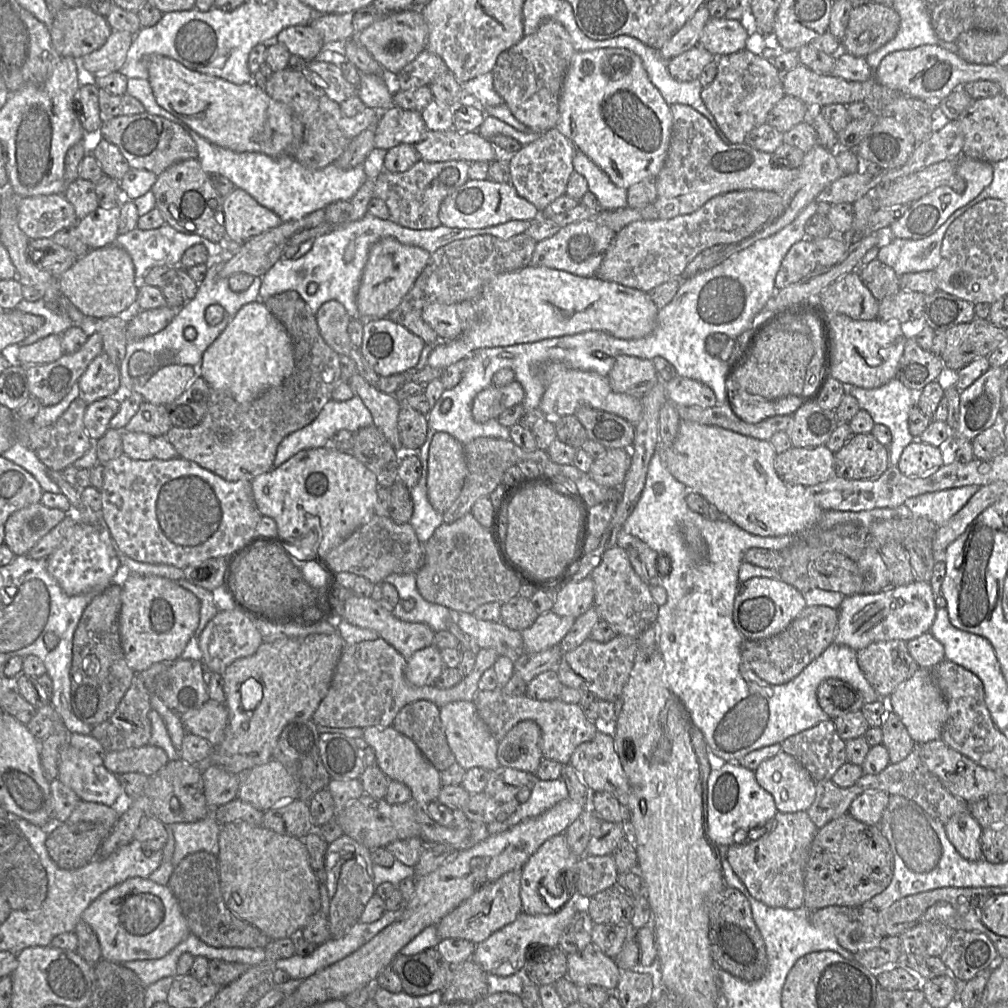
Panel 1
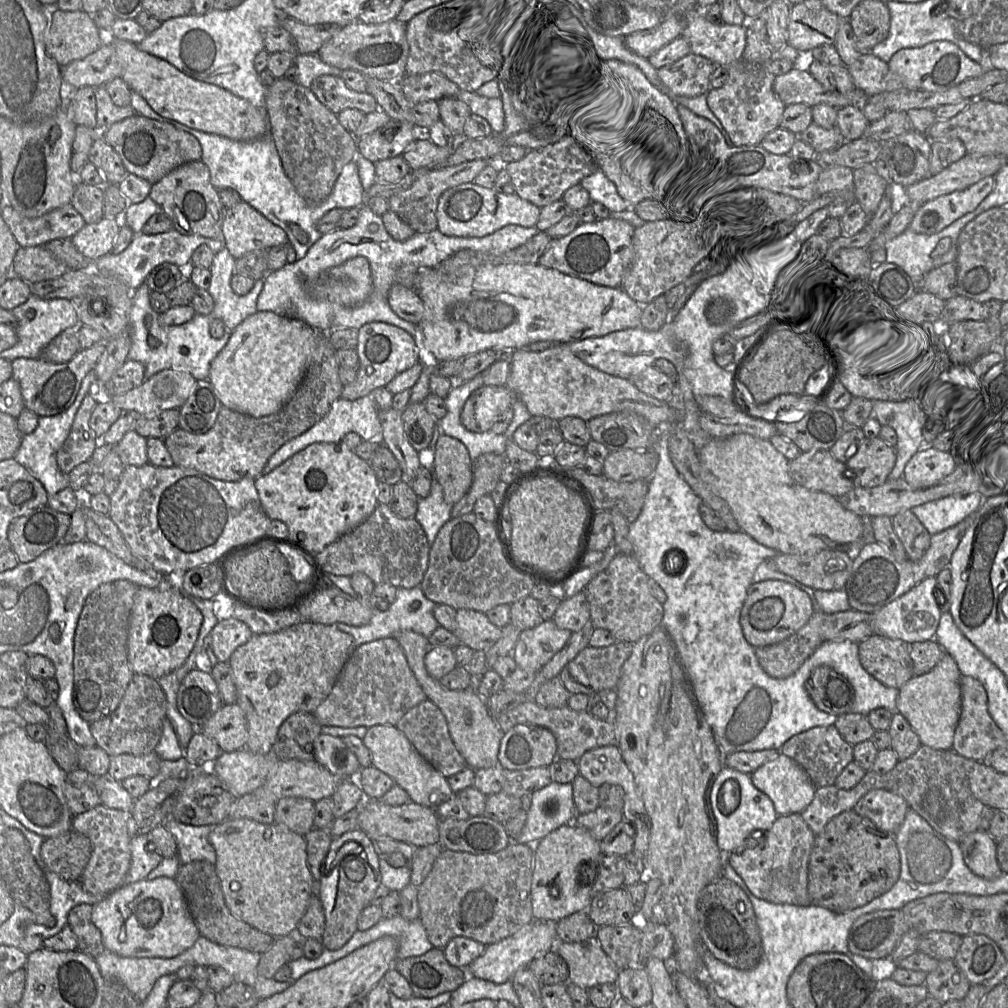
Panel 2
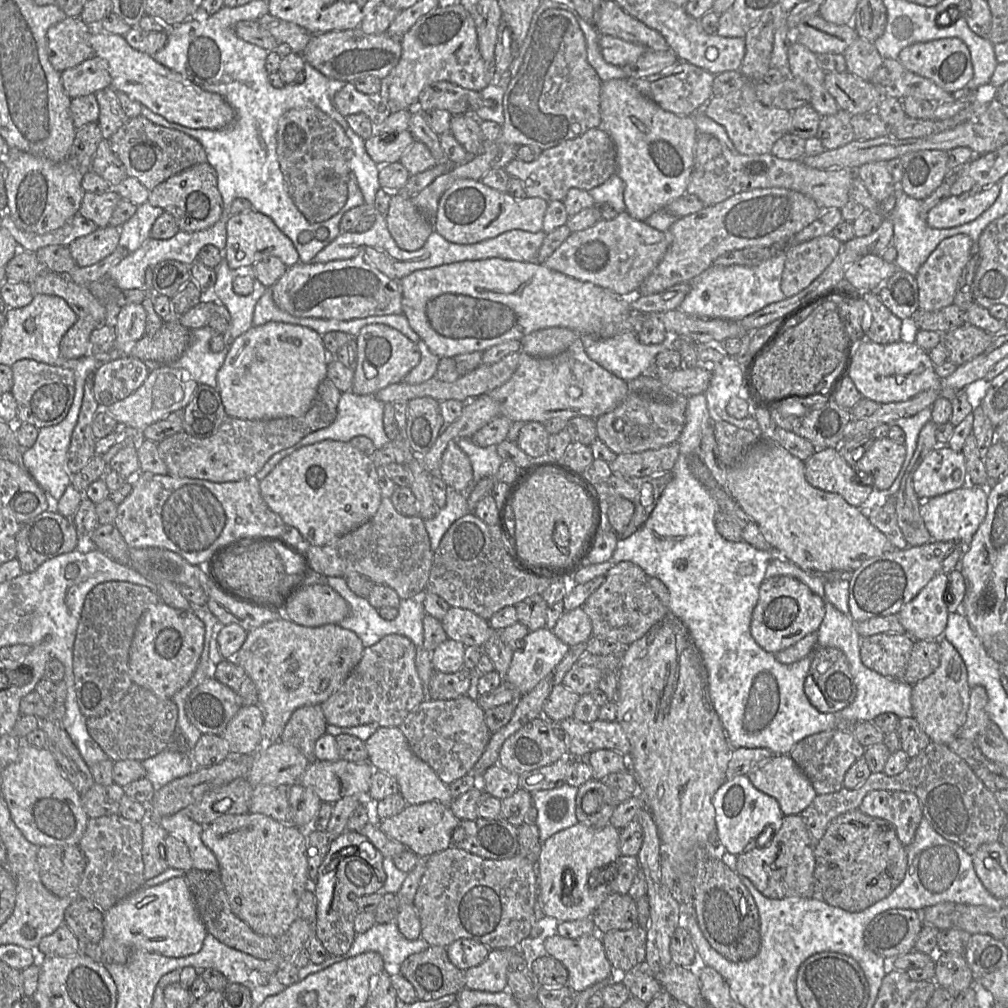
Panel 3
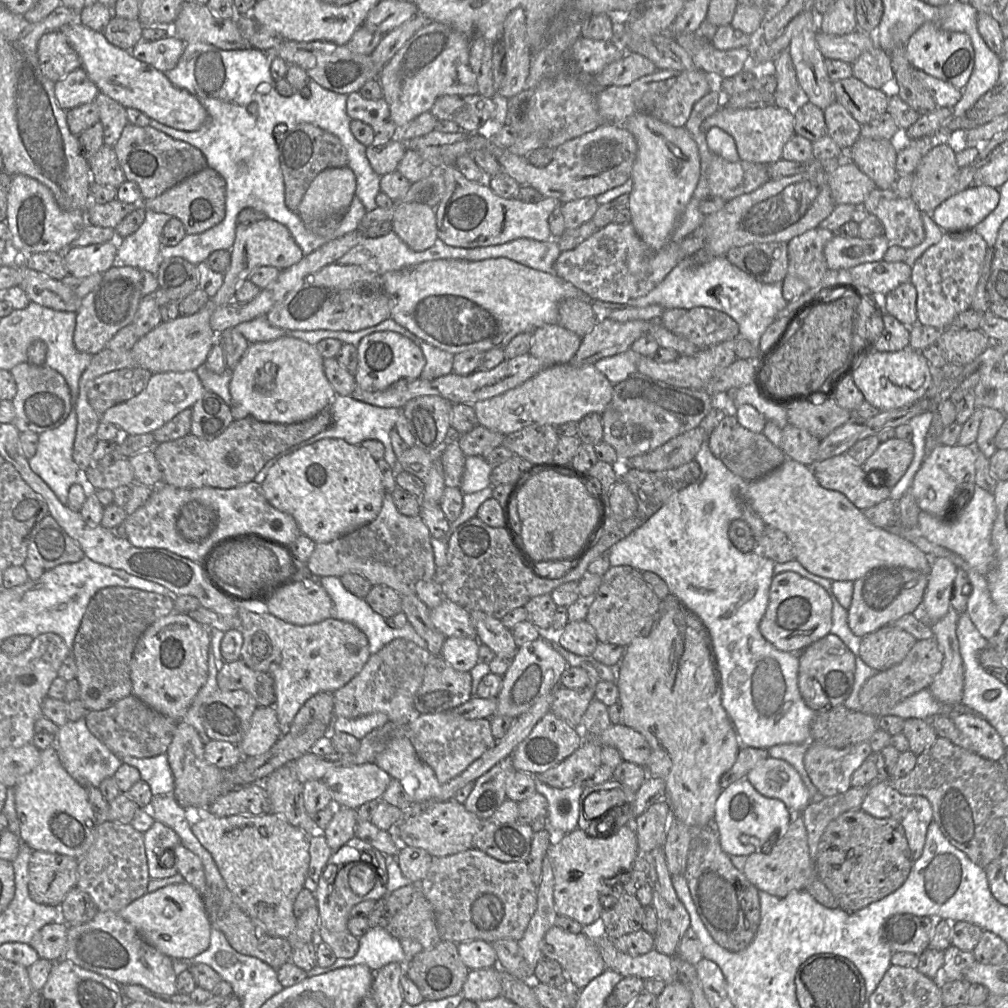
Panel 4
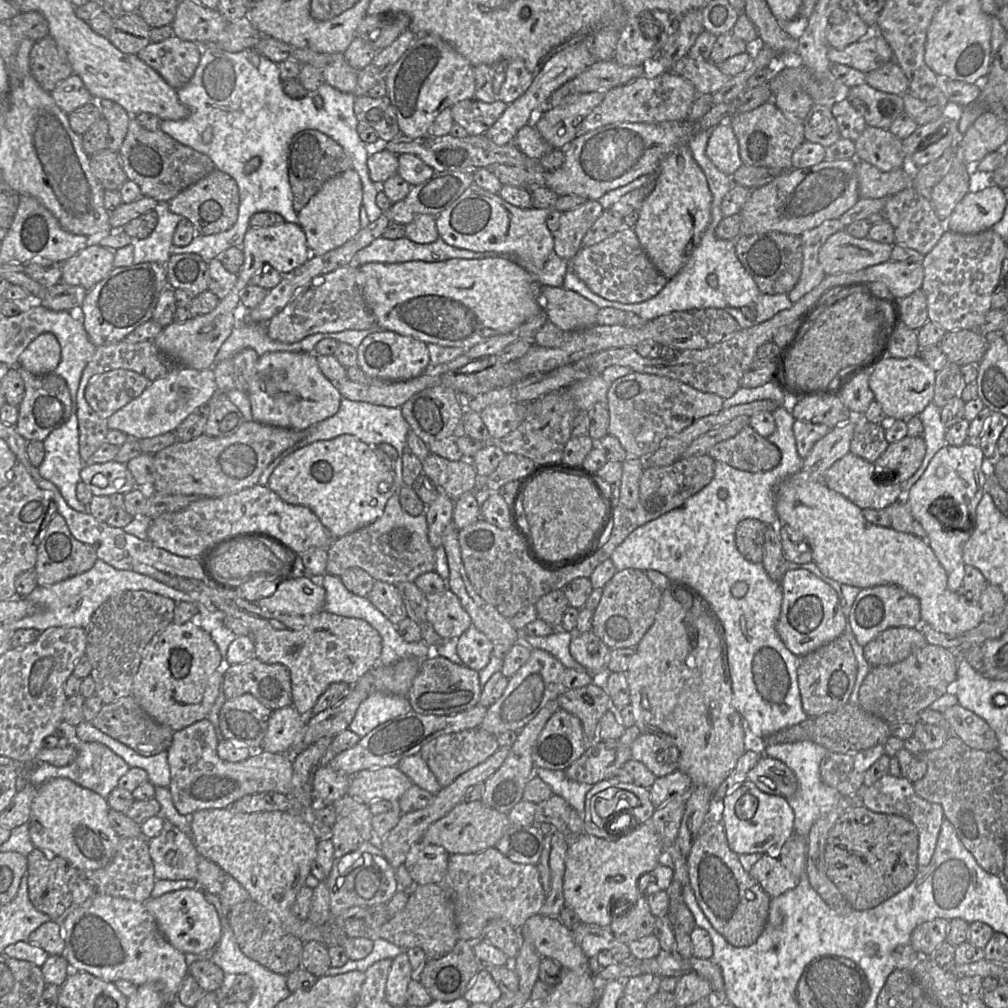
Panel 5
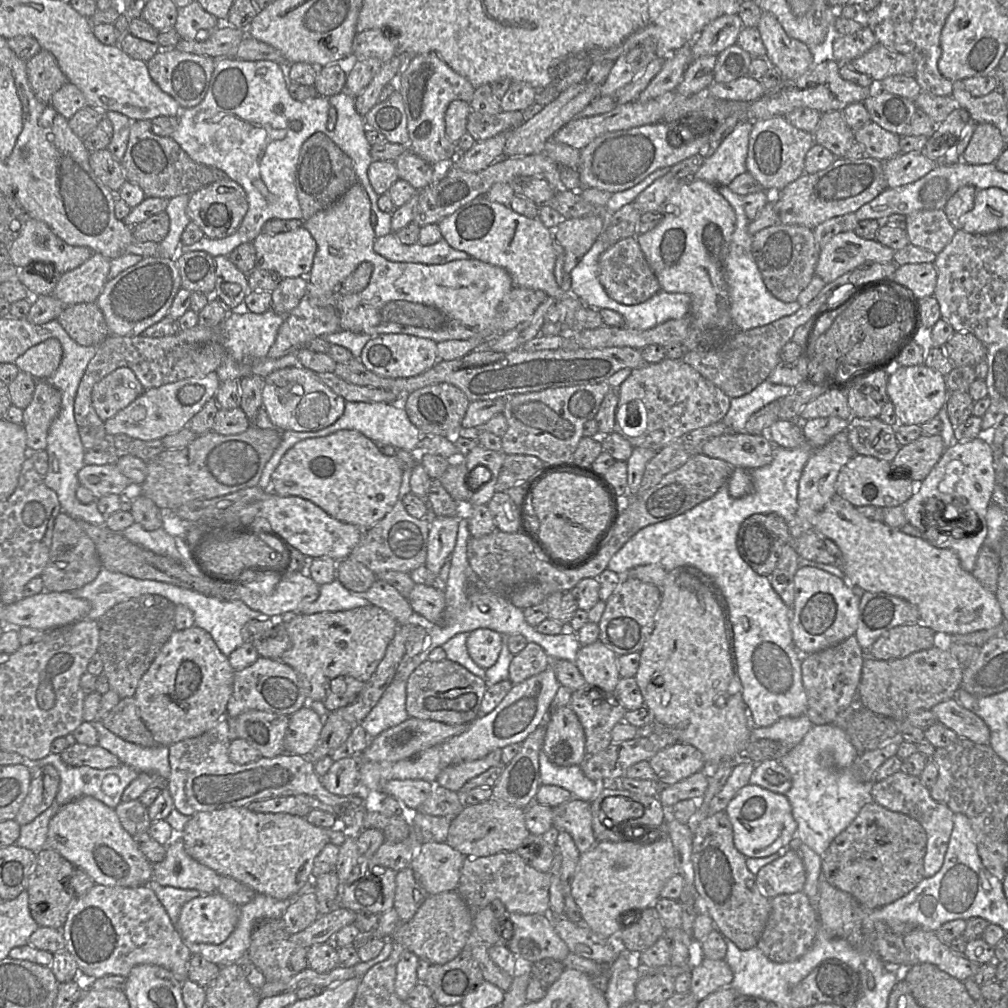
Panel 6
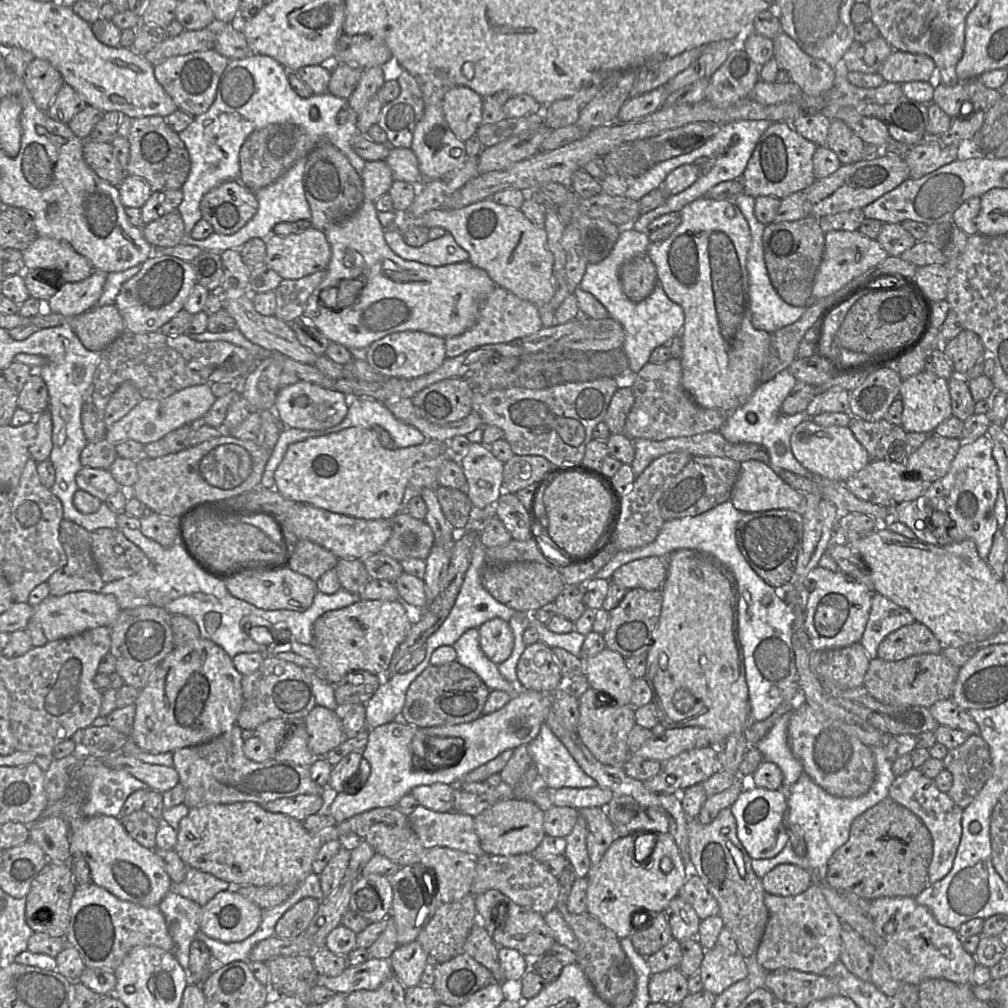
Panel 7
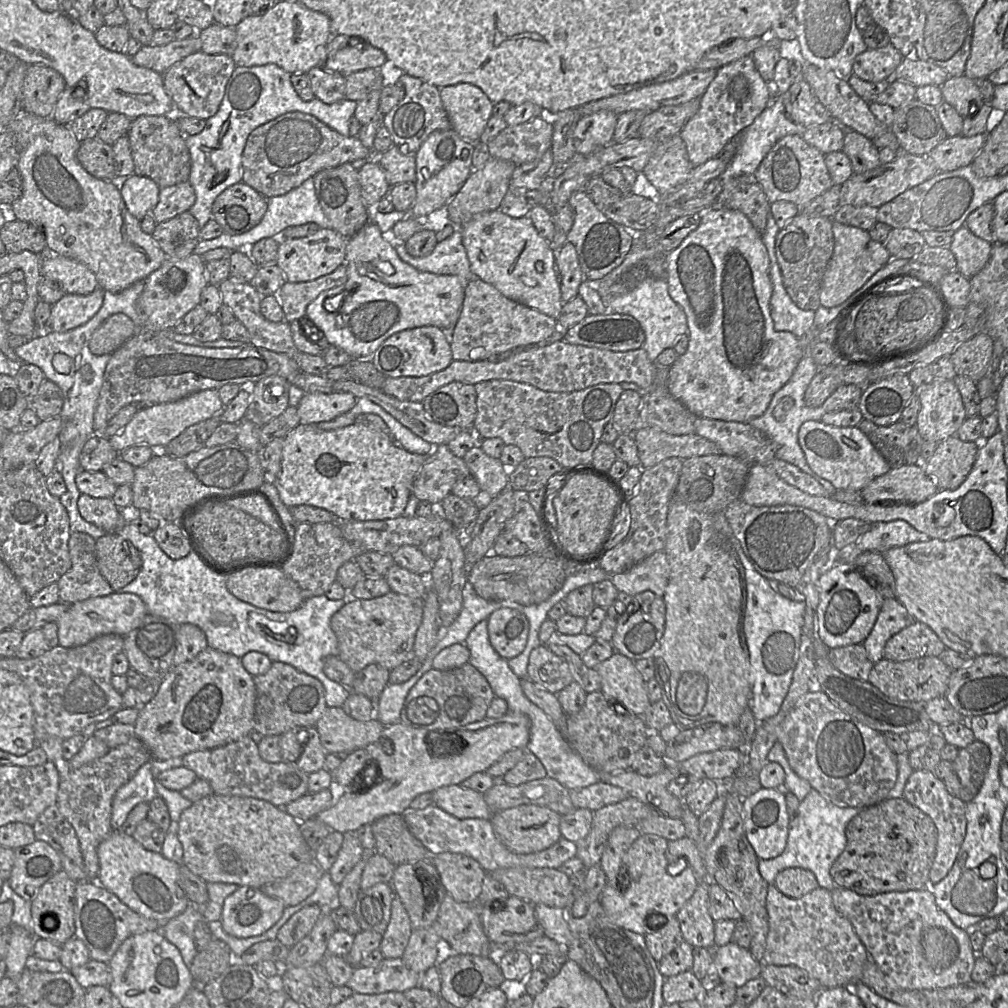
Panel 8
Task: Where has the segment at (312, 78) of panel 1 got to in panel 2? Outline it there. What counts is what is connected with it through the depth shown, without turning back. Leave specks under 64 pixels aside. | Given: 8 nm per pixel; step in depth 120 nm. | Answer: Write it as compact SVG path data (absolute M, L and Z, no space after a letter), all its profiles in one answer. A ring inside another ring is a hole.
M333 75L317 77L310 87L317 99L334 114L354 108L365 115L378 109L376 99L368 92L357 92L349 88L343 79Z

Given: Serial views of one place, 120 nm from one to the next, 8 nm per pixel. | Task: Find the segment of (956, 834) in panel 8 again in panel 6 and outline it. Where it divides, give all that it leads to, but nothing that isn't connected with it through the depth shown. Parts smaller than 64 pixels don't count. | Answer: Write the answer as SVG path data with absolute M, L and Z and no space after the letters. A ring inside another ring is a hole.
M898 771L887 778L874 781L871 789L872 800L883 807L906 814L916 819L927 833L927 851L924 858L924 875L935 875L943 865L945 854L954 826L955 813L945 804L932 798L930 790L917 776Z

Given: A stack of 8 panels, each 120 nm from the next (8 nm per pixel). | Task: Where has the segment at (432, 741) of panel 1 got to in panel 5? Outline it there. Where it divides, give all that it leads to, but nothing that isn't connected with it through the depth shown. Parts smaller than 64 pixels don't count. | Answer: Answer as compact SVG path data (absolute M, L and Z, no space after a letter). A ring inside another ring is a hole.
M476 727L441 735L426 743L419 753L435 775L440 786L444 788L463 773L484 762L499 747L496 736L480 727Z

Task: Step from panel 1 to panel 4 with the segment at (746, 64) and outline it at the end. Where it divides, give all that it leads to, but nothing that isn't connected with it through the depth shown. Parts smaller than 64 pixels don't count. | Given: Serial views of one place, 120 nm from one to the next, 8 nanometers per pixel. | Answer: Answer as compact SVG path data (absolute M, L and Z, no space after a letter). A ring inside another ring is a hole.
M722 105L702 123L704 131L714 126L721 128L734 138L741 160L766 165L782 158L784 145L795 134L794 112L777 105L753 109L730 109Z

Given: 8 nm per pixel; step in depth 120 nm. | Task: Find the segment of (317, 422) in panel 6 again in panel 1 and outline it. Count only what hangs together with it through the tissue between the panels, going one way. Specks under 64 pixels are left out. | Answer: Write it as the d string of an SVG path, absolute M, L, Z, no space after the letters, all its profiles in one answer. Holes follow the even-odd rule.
M257 300L244 305L230 318L225 330L205 350L200 365L200 376L211 390L222 392L239 403L248 403L267 389L282 383L292 373L293 368L294 349L286 328L261 300Z

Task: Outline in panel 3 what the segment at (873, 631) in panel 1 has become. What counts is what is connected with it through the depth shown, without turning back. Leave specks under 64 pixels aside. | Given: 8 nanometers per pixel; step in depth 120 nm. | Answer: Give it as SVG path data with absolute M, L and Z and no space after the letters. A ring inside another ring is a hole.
M937 574L896 614L906 634L914 640L939 640L947 625L944 593L948 574Z

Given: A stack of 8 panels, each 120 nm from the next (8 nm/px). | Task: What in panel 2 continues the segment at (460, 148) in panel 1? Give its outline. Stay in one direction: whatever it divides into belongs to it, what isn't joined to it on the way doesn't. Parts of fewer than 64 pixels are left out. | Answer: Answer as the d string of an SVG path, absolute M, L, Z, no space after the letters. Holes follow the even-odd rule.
M419 135L402 156L411 170L417 170L445 160L454 151L455 147L440 147L427 137Z

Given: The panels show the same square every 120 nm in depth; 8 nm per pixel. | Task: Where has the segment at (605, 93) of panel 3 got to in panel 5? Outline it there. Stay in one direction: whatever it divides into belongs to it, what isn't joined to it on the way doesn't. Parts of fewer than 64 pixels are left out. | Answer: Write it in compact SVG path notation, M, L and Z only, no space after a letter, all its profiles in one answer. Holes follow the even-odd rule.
M687 145L677 147L660 163L654 186L639 209L634 231L655 268L668 280L685 265L711 220L712 193L703 170Z

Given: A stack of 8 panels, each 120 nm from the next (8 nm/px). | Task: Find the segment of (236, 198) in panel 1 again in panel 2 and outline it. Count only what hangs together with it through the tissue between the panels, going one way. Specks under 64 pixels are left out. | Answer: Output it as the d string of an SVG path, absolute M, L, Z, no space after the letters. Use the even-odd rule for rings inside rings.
M243 200L226 210L223 222L223 234L224 246L235 259L239 259L255 250L270 249L289 242L288 236L282 228L273 224Z

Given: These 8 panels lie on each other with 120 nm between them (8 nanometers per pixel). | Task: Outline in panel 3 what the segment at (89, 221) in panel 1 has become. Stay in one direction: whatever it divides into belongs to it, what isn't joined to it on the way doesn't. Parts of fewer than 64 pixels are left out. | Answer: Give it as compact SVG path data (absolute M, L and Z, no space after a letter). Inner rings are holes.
M107 225L77 238L68 247L77 266L86 267L94 265L112 254L119 246L119 240L120 228Z

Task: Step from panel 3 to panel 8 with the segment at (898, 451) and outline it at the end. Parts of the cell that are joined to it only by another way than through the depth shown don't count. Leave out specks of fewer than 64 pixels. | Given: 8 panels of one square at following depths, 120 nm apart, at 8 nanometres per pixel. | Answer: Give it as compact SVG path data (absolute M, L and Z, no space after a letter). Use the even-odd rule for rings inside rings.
M950 436L937 444L933 456L925 463L924 470L933 478L939 489L957 489L967 478L976 460L979 445L975 442L965 442L956 436Z

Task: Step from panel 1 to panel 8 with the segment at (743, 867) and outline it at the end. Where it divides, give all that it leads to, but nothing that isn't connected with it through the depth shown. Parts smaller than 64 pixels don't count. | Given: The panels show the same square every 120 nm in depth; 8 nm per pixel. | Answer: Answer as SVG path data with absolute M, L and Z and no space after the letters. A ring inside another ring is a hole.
M799 867L780 871L773 885L781 893L793 899L801 898L819 887L814 873Z

